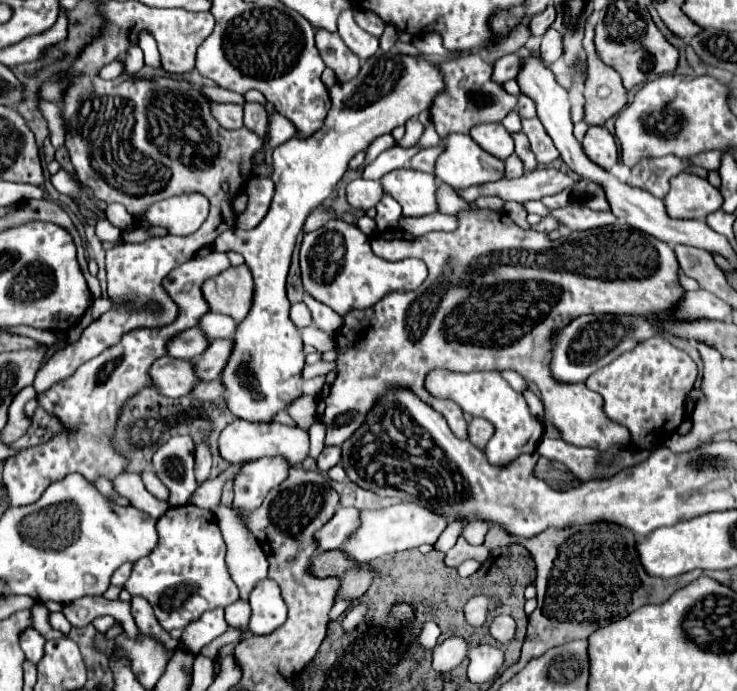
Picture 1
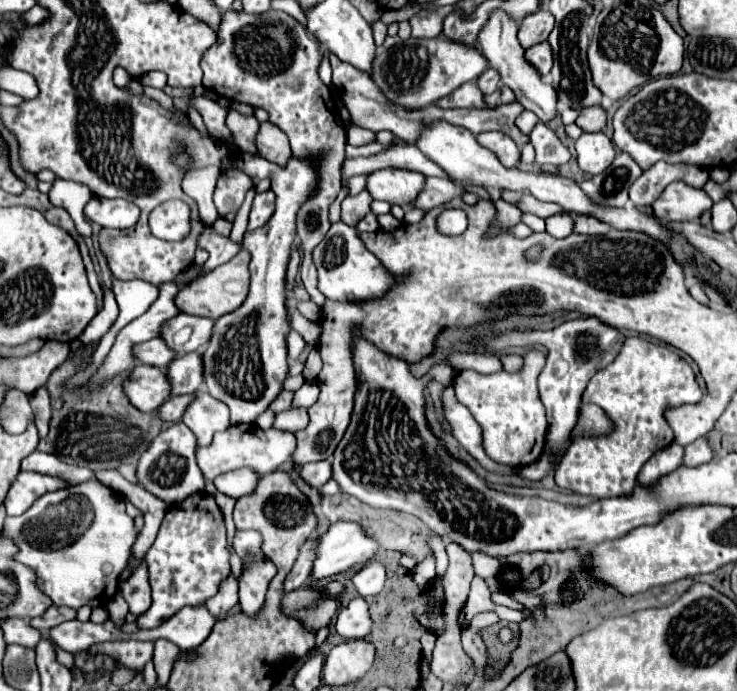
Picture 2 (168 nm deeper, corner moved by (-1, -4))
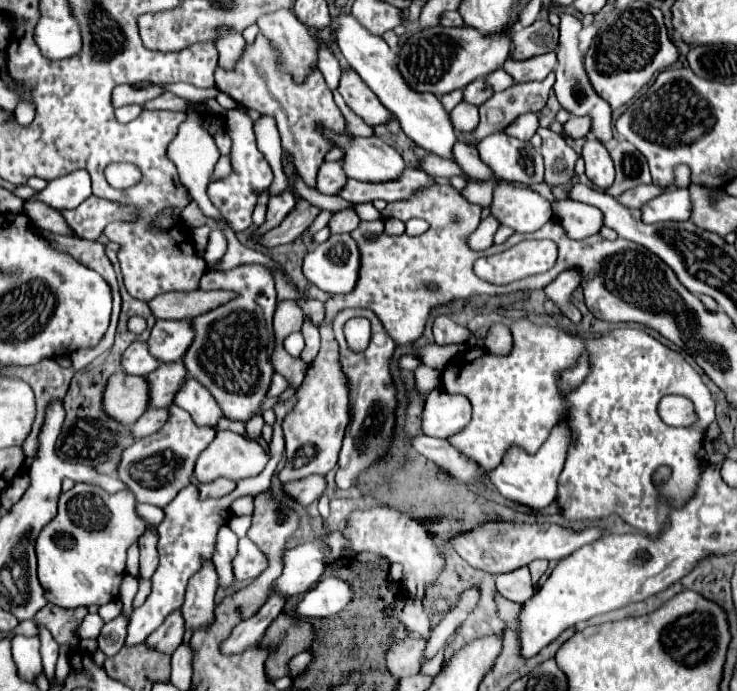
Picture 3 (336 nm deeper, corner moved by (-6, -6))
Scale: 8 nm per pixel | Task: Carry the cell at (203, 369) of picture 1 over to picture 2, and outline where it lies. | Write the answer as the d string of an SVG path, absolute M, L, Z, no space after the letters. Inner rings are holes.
M190 353L176 357L170 363L168 377L172 383L172 395L194 393L202 387L202 353Z

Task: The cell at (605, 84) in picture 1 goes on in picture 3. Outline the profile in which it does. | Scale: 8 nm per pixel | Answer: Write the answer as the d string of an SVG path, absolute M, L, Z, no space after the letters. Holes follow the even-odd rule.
M569 117L569 121L563 125L563 135L571 139L585 137L591 129L591 121L587 117Z

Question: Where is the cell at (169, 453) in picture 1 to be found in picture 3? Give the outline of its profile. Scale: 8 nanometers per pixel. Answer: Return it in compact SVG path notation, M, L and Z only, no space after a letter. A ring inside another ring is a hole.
M173 403L169 407L167 423L157 433L135 441L121 453L117 477L135 493L139 503L151 503L163 507L175 499L179 489L189 485L199 453L207 449L207 445L213 439L215 429L207 429L207 425L203 427L195 425L191 415Z

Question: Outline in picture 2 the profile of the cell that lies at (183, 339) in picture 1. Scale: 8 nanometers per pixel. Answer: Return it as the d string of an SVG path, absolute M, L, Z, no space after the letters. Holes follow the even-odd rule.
M160 337L156 339L150 339L142 345L138 345L134 349L136 357L140 363L146 363L146 365L154 365L154 367L160 367L160 369L166 369L170 365L170 359L174 359L174 353L170 351L170 347L166 347L162 343Z

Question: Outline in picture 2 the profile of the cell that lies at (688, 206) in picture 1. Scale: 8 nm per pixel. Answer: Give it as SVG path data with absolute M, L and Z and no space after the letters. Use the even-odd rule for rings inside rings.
M676 181L670 183L664 193L652 203L654 215L660 219L670 219L670 221L700 221L700 215L704 215L706 211L712 209L712 199L706 195L704 189L698 187L690 187L688 183Z

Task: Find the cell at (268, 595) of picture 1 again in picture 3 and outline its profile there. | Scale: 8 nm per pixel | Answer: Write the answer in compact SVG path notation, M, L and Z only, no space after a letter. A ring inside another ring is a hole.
M239 539L239 551L233 559L233 575L239 581L255 579L267 569L267 557L259 551L259 547L249 539Z

